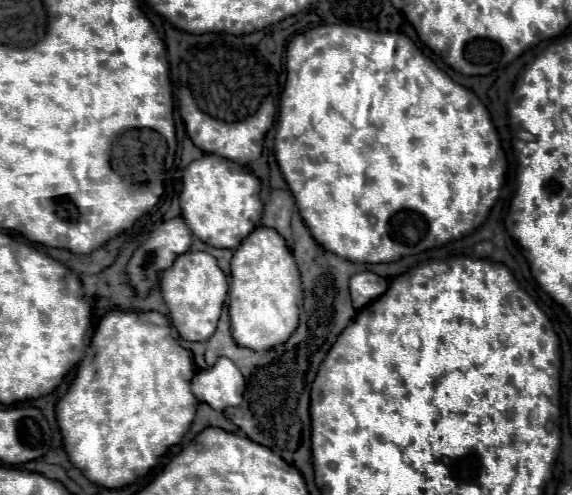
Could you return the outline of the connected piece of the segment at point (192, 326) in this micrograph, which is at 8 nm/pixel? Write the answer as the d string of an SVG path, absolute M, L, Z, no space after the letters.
M186 252L162 274L160 292L180 338L188 342L204 342L216 330L216 322L228 294L228 278L218 268L214 256L206 252Z

